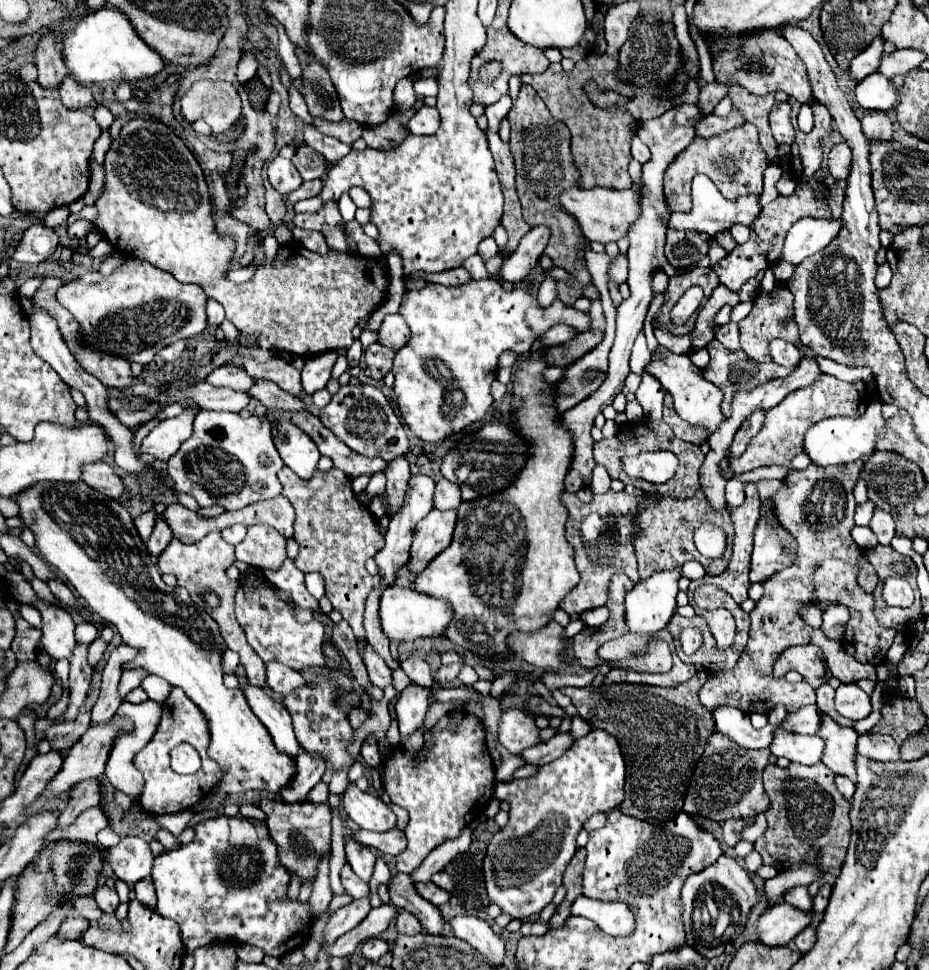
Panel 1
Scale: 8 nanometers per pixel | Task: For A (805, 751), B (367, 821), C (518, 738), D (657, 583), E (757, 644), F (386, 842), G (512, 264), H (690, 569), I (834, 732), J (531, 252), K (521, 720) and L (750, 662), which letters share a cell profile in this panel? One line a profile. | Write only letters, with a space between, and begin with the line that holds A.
A
B
C K
D
E L
F
G J
H
I

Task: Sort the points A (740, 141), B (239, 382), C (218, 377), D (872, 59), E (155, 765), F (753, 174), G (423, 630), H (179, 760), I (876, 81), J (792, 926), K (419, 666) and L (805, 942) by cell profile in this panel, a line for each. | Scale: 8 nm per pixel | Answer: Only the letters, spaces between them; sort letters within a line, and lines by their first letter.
A F
B C
D
E
G
H
I
J
K
L

